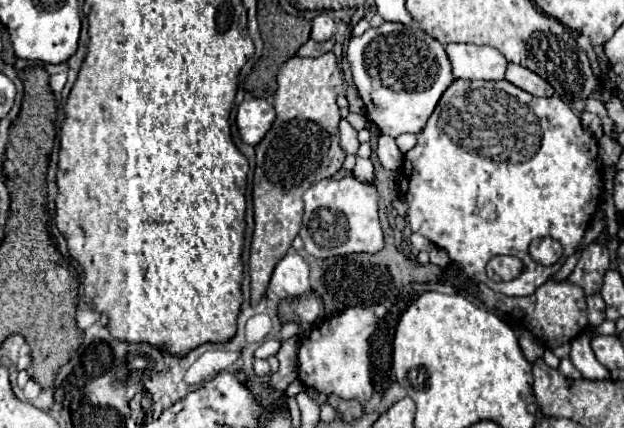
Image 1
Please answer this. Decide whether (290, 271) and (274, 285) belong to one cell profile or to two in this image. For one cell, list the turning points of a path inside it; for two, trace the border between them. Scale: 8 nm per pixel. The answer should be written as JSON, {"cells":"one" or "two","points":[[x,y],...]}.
{"cells":"one","points":[[283,283]]}

